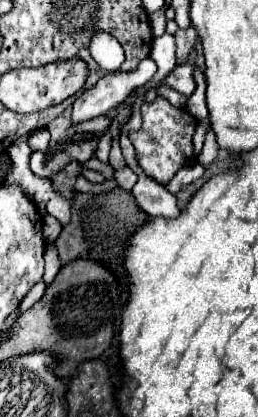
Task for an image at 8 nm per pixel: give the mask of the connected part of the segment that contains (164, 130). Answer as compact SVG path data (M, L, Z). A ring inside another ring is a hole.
M157 95L151 103L143 103L141 115L143 115L141 129L129 131L129 139L137 153L137 163L151 179L155 179L161 185L167 185L181 167L195 163L193 135L197 129L197 119L183 109L175 109L161 95Z

